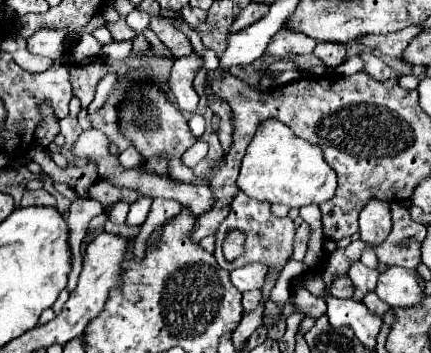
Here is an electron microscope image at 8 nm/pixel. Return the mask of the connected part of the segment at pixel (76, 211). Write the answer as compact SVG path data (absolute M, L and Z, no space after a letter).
M77 199L70 205L66 216L69 230L69 244L72 251L72 270L68 275L67 290L71 293L78 283L82 270L81 240L86 234L90 221L104 212L102 205L92 199Z

